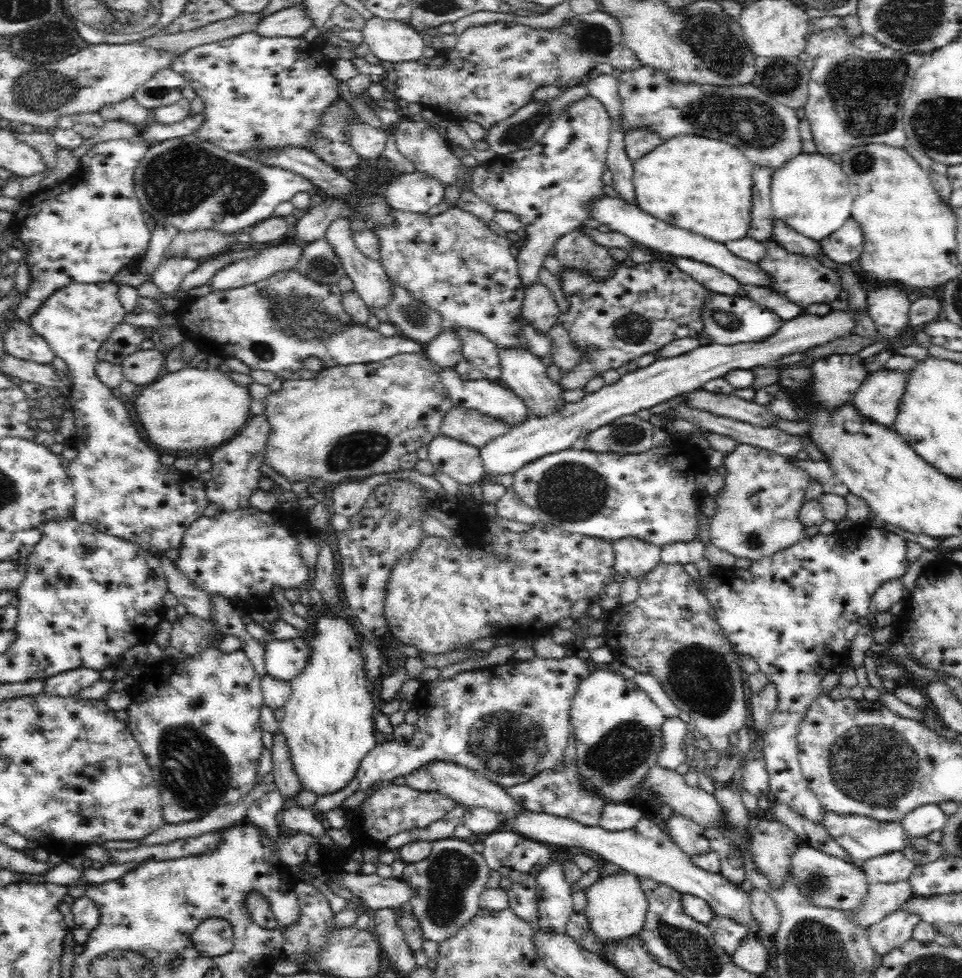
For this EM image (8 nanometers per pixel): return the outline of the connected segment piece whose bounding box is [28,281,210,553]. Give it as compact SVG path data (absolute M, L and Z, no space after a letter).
M113 281L69 284L48 296L30 318L28 325L44 338L55 356L66 362L72 379L68 400L77 431L70 444L78 451L78 456L68 466L68 479L72 481L74 489L73 517L80 524L88 524L98 532L133 542L146 552L166 552L170 548L179 548L184 531L192 521L204 514L210 501L206 497L205 485L190 473L182 473L160 464L160 453L149 447L146 440L138 435L125 403L112 395L111 388L102 384L94 371L94 364L99 361L96 356L98 348L118 324L125 323L127 313L120 302L118 289L119 285Z

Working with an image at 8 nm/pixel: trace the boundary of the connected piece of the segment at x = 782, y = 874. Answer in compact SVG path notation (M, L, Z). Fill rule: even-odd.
M776 819L759 821L748 834L753 864L769 878L769 885L778 890L790 872L792 853L802 844L800 837Z

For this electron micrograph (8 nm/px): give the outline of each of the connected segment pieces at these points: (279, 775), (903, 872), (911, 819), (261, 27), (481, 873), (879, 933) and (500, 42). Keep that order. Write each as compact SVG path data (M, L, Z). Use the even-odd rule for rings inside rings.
M279 731L272 740L271 757L273 760L274 787L284 801L294 799L300 792L299 778L294 772L292 763L290 762L288 747L284 735Z
M898 850L868 859L860 868L865 872L869 884L894 884L900 880L908 880L915 864L904 856L903 851Z
M930 804L915 808L900 820L900 824L910 838L914 838L926 837L934 830L941 830L946 821L943 810L936 804Z
M294 4L274 14L262 17L253 28L260 36L268 37L302 37L312 28L312 21L305 15L303 4Z
M455 836L432 841L428 858L405 864L401 879L413 890L407 907L422 927L422 937L432 942L454 938L480 910L479 896L486 889L490 868L480 851Z
M904 909L895 910L882 918L869 932L869 943L874 954L882 958L890 950L913 940L914 926L920 921L918 913L910 913Z
M598 9L588 14L571 14L562 26L554 30L531 28L513 22L497 21L487 25L471 25L457 36L457 43L451 49L442 49L432 58L420 57L410 62L395 63L397 85L395 96L406 102L417 102L430 108L436 115L454 119L460 123L471 120L490 130L496 122L510 118L518 108L533 100L532 93L542 86L566 87L583 84L591 71L607 62L621 71L636 70L644 64L624 43L622 27L616 17Z

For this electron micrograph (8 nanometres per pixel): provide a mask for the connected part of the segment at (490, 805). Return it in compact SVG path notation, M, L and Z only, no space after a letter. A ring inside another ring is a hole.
M434 760L428 766L424 766L424 769L430 771L432 778L436 781L437 791L444 796L448 796L448 799L452 799L452 801L456 802L456 805L465 806L467 809L484 807L497 815L505 816L505 818L520 814L524 810L524 806L520 802L514 801L507 794L504 787L500 787L479 772L456 762Z

